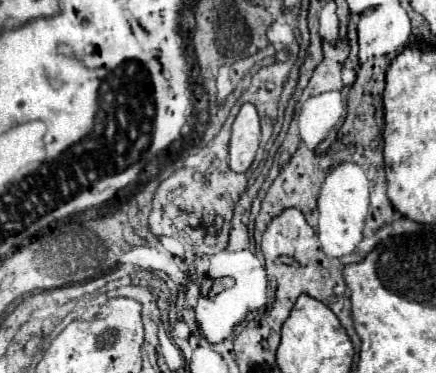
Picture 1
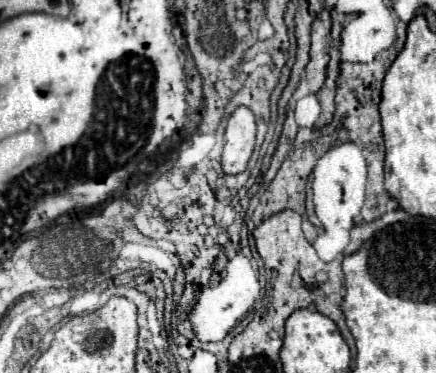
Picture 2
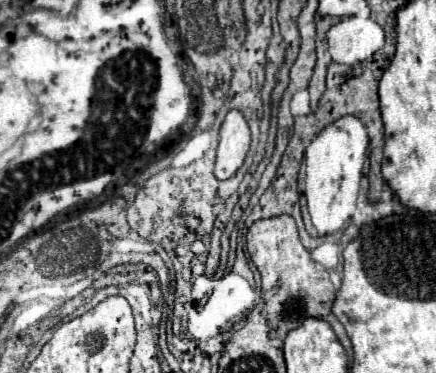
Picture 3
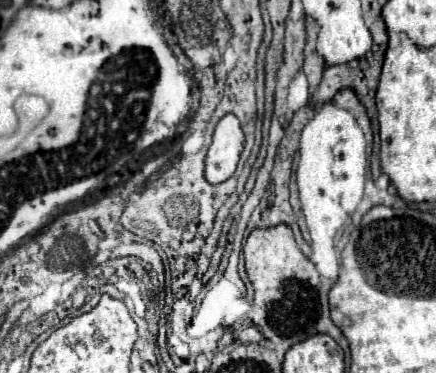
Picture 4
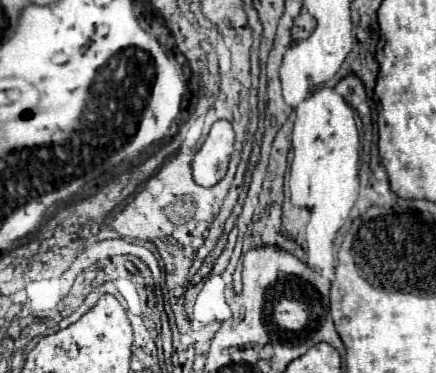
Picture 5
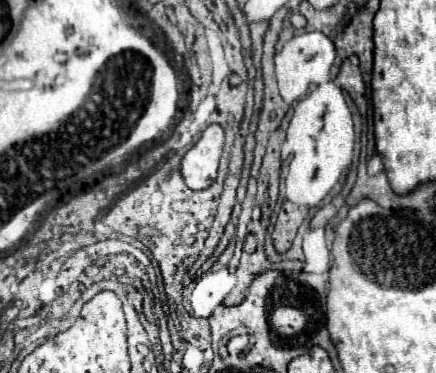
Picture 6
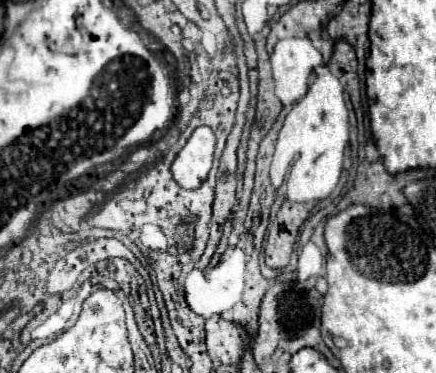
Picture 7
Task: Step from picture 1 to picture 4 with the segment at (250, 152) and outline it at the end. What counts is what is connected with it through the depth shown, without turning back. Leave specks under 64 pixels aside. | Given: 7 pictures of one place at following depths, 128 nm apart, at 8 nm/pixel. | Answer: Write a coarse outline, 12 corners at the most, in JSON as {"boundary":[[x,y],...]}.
{"boundary":[[234,114],[214,130],[204,176],[228,180],[238,166],[244,134]]}

